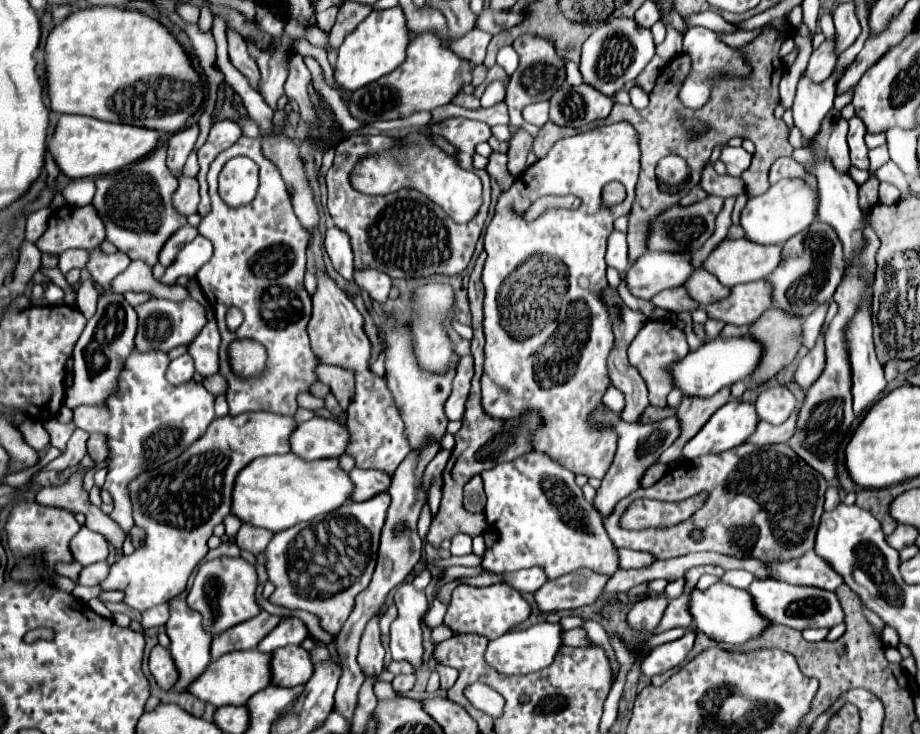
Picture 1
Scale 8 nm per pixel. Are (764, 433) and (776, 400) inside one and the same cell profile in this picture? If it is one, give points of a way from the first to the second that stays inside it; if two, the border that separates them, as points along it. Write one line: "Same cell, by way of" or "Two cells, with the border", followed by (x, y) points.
Two cells, with the border (760, 420), (764, 420), (772, 425), (781, 425), (789, 419), (789, 416), (797, 412)

